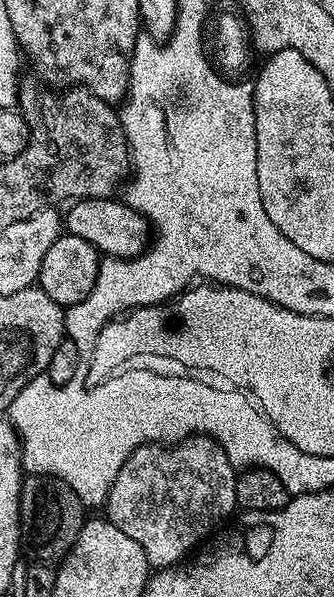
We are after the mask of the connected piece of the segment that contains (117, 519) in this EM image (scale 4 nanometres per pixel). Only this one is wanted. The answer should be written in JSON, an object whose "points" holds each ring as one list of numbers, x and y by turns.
{"points":[[191,435,169,447,162,443,142,445,133,449,124,467,114,473,114,482,106,496,104,517,120,527,124,535,129,535,131,539,136,539,136,543,140,543,151,567,155,570,169,569,171,565,187,560,199,548,197,545,230,512,235,512,238,504,237,482,235,467,222,449,222,444,209,435]]}

